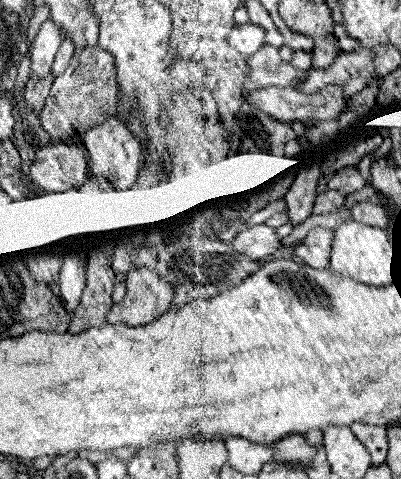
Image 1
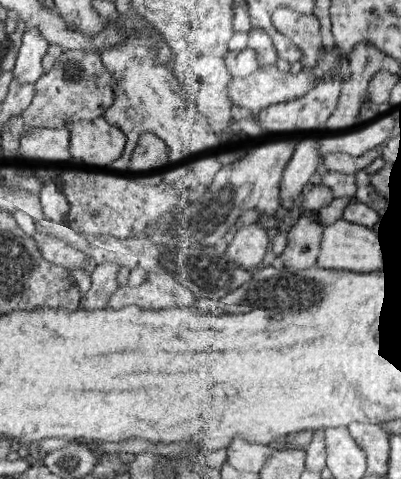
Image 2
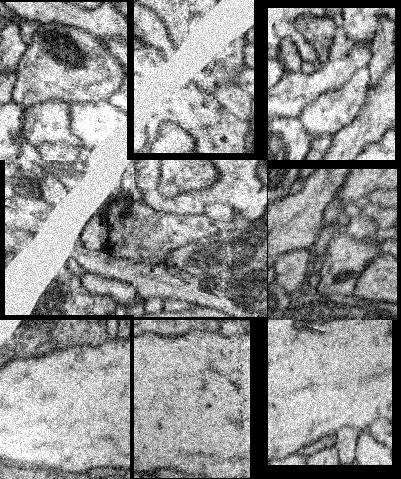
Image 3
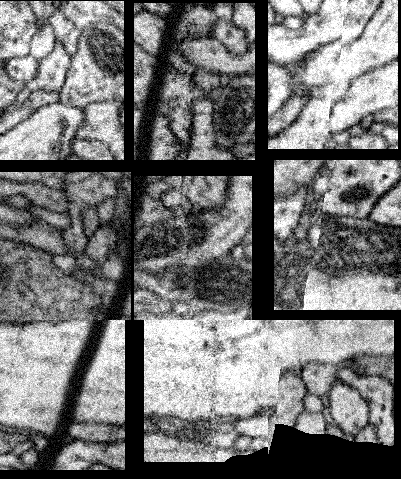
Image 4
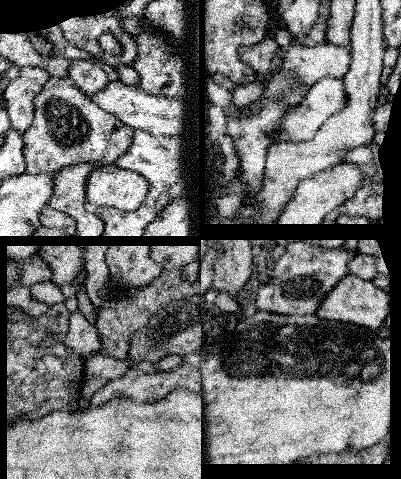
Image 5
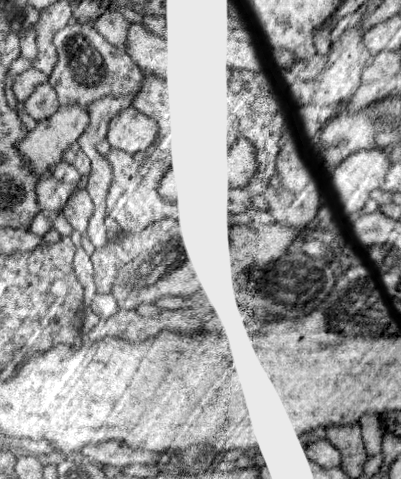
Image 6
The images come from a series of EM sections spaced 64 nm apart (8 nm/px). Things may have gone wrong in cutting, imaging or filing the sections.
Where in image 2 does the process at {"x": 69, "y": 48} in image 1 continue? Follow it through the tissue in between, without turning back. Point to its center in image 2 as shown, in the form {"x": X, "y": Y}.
{"x": 54, "y": 53}

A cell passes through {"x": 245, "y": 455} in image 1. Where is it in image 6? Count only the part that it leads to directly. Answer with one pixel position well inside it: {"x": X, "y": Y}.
{"x": 321, "y": 451}

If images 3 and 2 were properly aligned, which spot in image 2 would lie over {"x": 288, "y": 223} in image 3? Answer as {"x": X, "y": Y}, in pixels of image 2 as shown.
{"x": 248, "y": 181}

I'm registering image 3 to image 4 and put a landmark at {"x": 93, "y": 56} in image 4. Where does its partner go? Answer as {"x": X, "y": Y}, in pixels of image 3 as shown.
{"x": 44, "y": 49}

